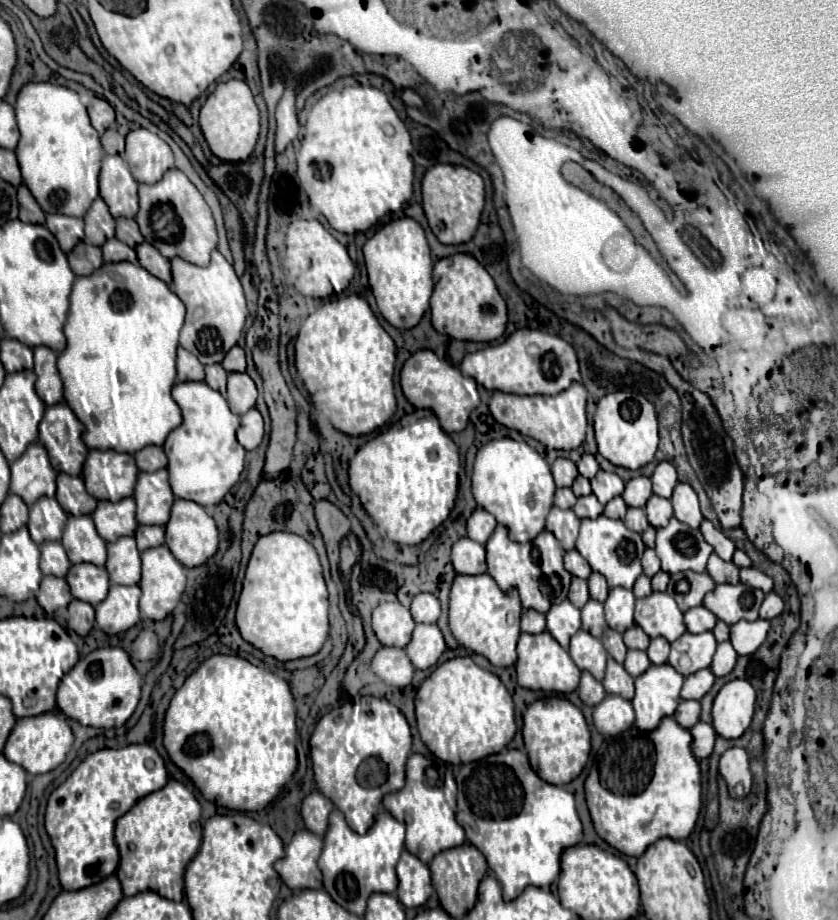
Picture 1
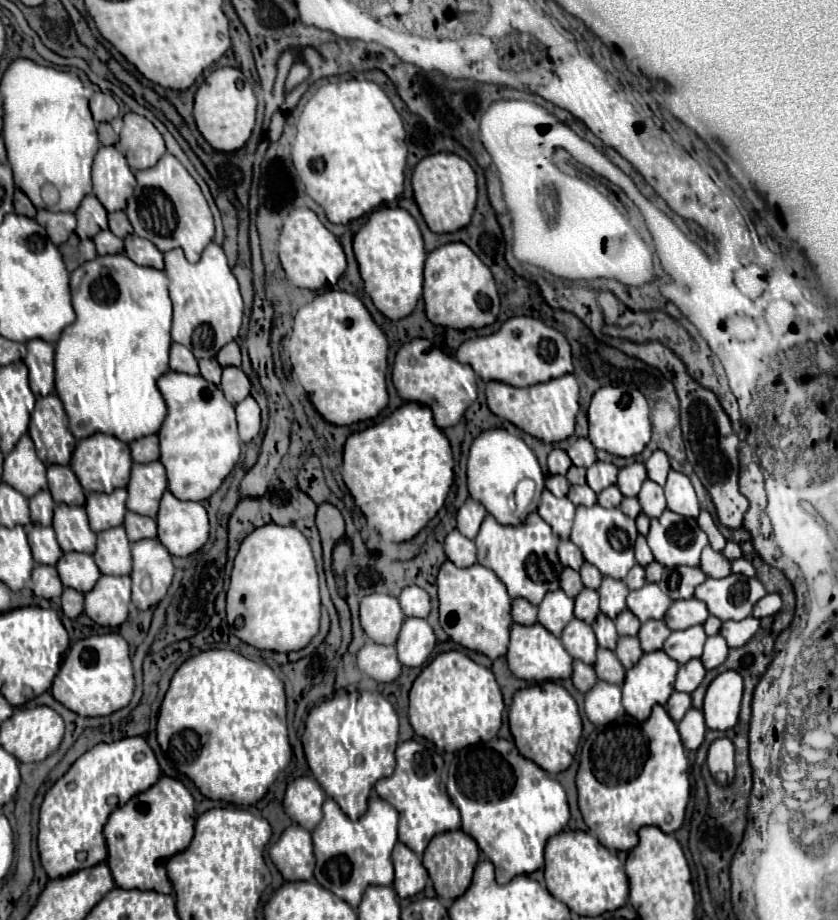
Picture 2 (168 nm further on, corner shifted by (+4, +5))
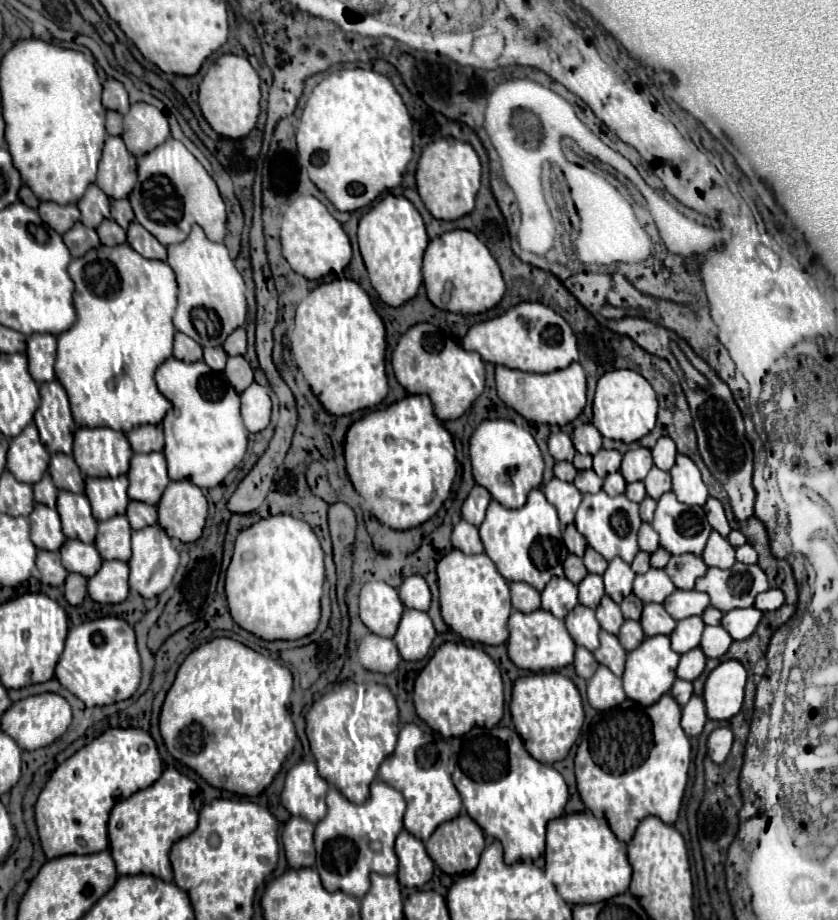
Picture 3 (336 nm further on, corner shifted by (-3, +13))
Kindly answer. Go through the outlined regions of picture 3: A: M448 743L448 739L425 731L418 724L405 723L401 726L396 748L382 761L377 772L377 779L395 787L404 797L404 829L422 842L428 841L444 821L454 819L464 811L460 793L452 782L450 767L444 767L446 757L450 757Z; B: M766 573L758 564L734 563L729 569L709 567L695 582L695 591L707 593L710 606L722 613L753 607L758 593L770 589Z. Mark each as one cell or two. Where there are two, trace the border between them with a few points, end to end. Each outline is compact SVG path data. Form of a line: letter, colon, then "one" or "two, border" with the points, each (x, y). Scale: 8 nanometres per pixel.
A: one
B: one

